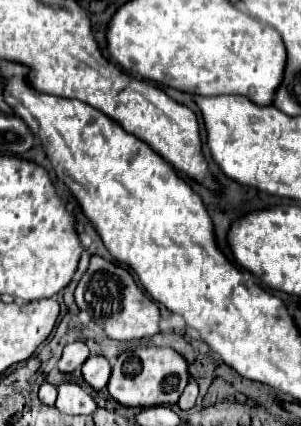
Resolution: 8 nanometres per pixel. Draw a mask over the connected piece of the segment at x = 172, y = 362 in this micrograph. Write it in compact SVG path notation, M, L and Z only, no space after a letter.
M136 347L118 357L112 377L108 381L108 391L114 401L122 407L156 407L156 405L174 405L186 383L190 379L186 361L170 347Z

